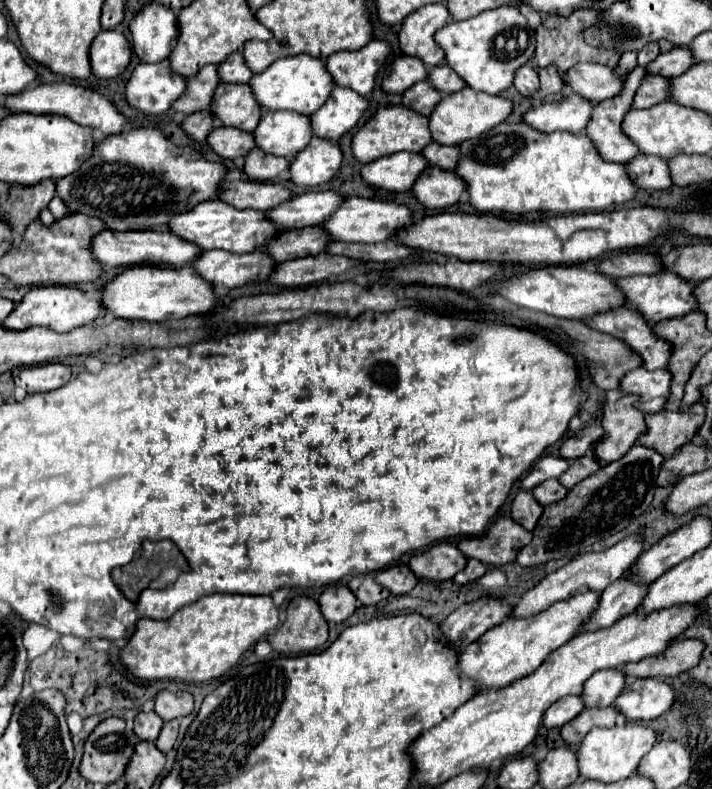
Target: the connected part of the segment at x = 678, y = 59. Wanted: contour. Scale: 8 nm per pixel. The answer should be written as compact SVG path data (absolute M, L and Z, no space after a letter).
M673 48L667 54L657 56L651 64L647 64L647 74L659 74L659 76L681 76L685 70L689 70L689 66L693 64L691 52L687 48Z

